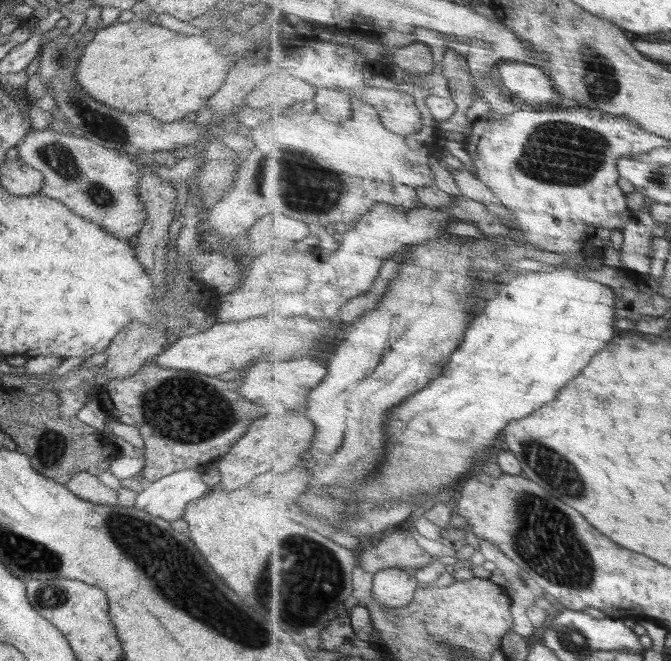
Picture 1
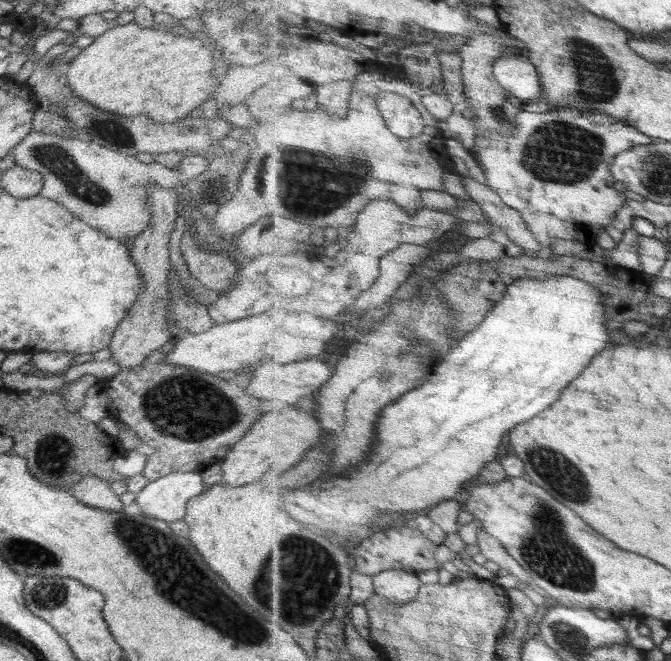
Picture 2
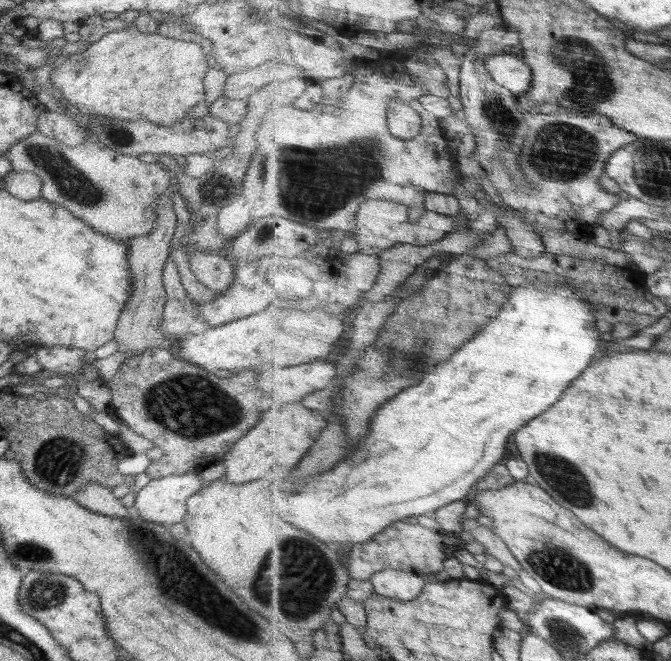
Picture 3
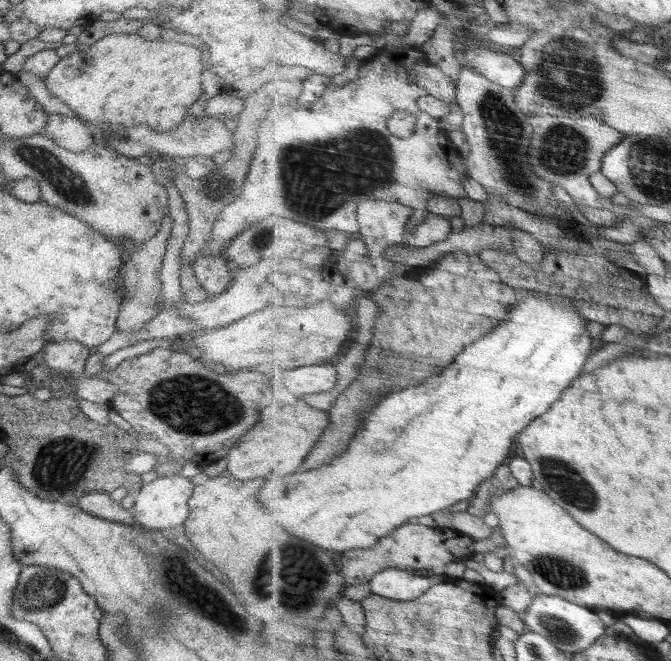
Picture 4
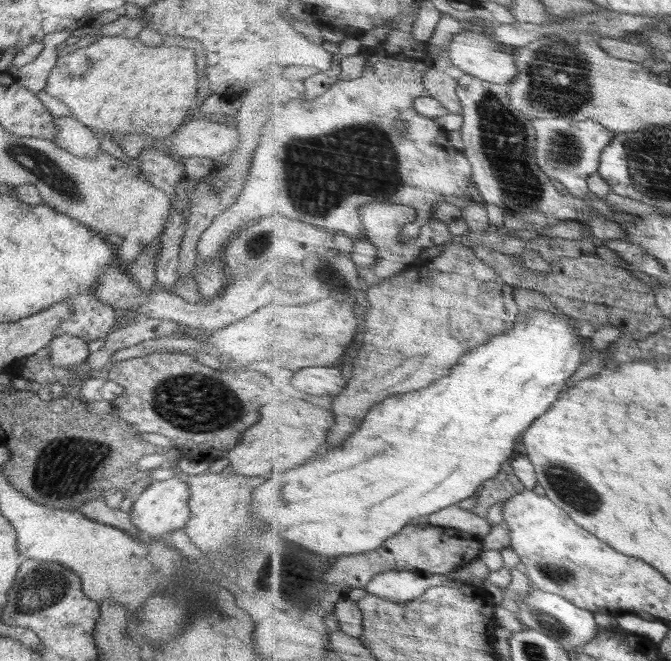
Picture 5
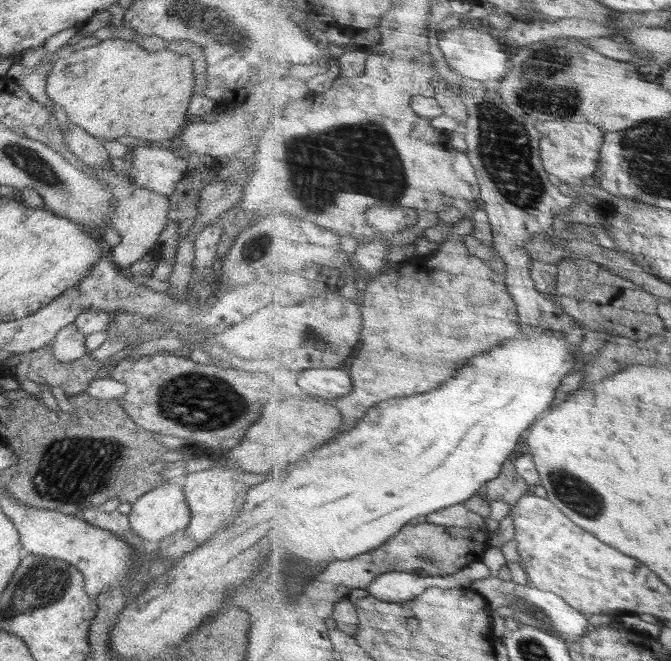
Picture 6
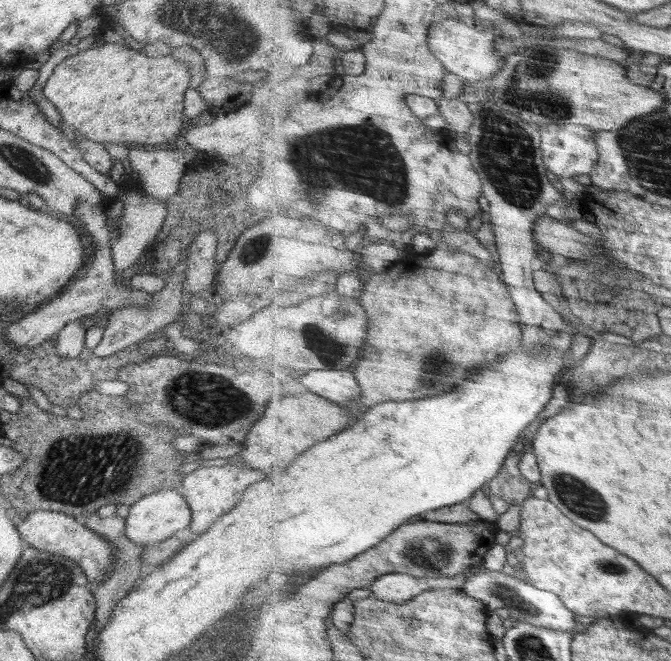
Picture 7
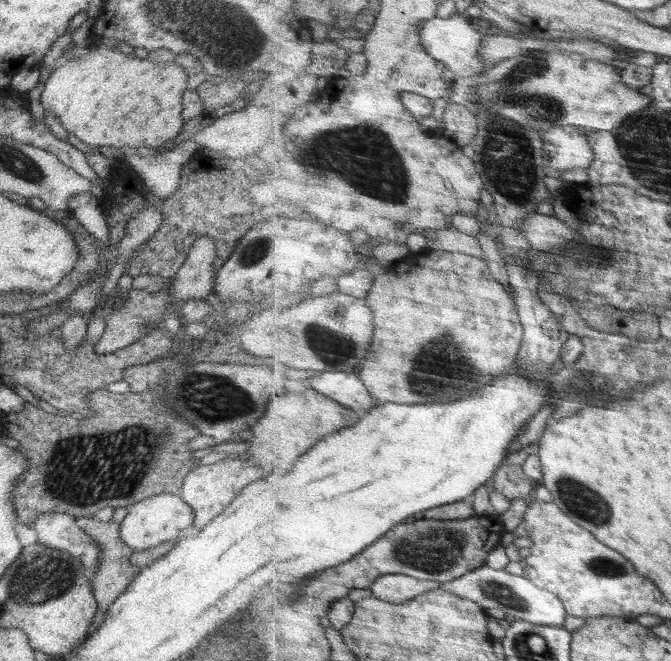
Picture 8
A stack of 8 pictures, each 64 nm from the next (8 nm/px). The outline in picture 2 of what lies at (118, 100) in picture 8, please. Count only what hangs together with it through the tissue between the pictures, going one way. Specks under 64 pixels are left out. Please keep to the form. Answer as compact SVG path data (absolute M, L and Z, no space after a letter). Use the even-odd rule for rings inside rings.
M131 22L124 25L113 23L110 29L100 34L88 47L68 63L68 70L61 76L63 83L74 95L108 112L124 115L148 115L162 124L187 121L192 110L202 107L210 100L220 84L212 72L216 62L210 50L198 38L174 36L170 31L158 28L142 28Z

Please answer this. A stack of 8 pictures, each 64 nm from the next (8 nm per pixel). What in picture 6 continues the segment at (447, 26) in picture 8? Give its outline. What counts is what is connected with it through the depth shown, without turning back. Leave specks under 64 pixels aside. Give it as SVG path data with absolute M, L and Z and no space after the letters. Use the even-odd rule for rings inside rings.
M460 26L458 30L450 30L446 34L439 34L438 46L444 54L444 59L448 62L450 68L460 72L462 76L496 83L504 80L513 66L512 55L506 50L502 50L500 44L503 43L499 39L497 33L486 28L484 30L466 28Z

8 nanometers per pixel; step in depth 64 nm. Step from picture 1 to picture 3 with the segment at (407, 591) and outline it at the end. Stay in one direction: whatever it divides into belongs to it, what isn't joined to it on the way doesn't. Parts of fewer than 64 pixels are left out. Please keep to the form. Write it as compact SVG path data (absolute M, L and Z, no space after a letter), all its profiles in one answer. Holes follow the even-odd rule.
M398 569L379 572L370 581L374 584L375 592L399 601L417 600L424 587L430 583L424 575Z

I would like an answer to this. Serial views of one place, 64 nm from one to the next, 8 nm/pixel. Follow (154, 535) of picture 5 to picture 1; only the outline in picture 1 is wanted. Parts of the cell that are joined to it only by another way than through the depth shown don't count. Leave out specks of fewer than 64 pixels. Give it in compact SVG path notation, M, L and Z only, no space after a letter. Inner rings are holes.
M185 468L160 477L156 482L146 482L138 491L135 506L169 523L183 518L187 504L210 490L202 481L202 471Z

